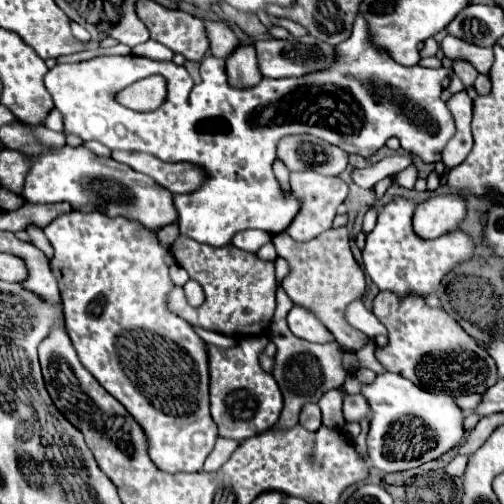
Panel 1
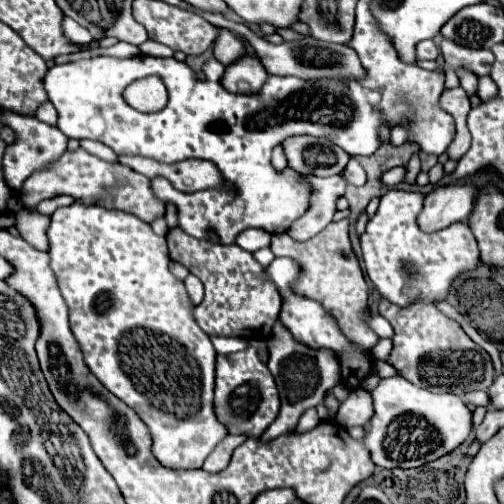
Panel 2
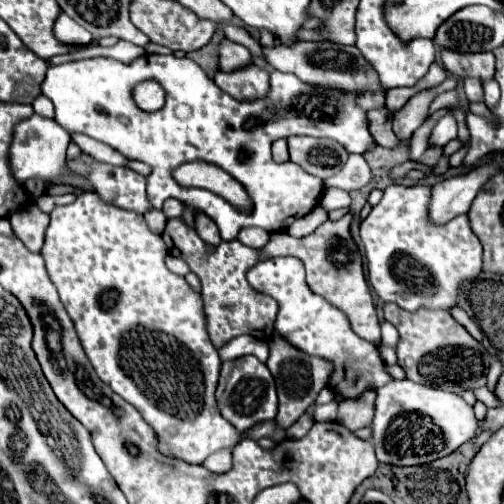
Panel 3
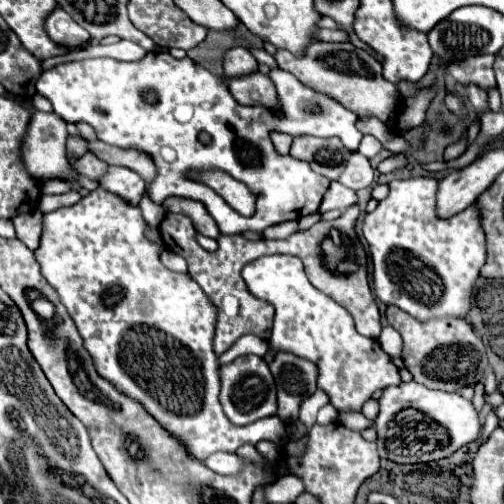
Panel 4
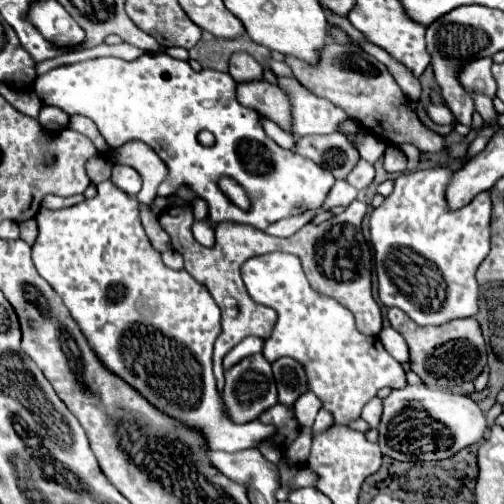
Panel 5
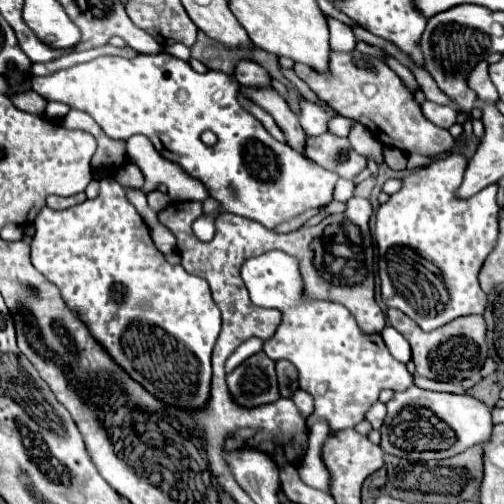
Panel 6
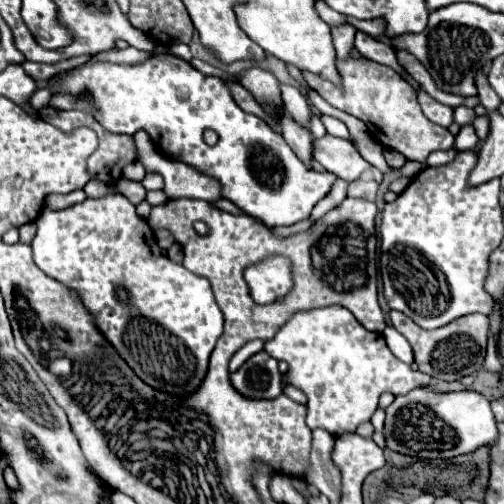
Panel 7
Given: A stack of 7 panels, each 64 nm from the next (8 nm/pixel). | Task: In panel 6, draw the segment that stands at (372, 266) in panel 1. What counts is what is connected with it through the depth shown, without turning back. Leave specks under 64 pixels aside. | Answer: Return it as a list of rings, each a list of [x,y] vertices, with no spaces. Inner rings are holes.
[[[452,154],[450,158],[446,160],[438,160],[438,162],[432,162],[430,166],[426,168],[418,168],[418,170],[412,170],[408,172],[402,182],[404,186],[400,188],[400,192],[392,194],[390,200],[386,204],[382,204],[376,212],[376,228],[374,228],[374,240],[378,244],[378,274],[380,274],[380,282],[382,282],[382,300],[388,308],[398,308],[402,310],[406,316],[410,316],[422,330],[434,330],[438,326],[444,326],[448,324],[450,320],[454,318],[460,318],[460,316],[470,316],[470,314],[484,314],[484,308],[488,306],[488,296],[482,292],[480,288],[480,282],[478,282],[478,274],[480,274],[480,268],[486,260],[486,256],[492,252],[492,248],[496,246],[496,236],[498,236],[498,204],[496,204],[496,184],[490,184],[488,188],[484,188],[482,192],[474,194],[472,198],[458,198],[456,196],[456,188],[460,188],[462,184],[462,178],[464,178],[464,166],[468,164],[468,158],[464,154]]]

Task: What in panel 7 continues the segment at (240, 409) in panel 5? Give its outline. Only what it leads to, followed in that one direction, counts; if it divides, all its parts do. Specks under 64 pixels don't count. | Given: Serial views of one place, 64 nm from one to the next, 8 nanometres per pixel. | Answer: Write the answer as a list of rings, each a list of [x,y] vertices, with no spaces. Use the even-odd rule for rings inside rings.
[[[258,352],[232,376],[232,386],[248,398],[276,398],[282,394],[282,374],[278,362],[268,352]]]

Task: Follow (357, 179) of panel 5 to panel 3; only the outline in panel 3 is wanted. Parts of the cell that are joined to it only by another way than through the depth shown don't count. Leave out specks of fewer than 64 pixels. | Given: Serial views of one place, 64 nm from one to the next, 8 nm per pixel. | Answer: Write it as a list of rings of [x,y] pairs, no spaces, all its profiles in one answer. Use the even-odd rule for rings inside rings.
[[[350,154],[344,168],[336,176],[324,180],[324,188],[338,186],[344,190],[356,190],[364,188],[368,182],[370,182],[369,165],[361,155]]]

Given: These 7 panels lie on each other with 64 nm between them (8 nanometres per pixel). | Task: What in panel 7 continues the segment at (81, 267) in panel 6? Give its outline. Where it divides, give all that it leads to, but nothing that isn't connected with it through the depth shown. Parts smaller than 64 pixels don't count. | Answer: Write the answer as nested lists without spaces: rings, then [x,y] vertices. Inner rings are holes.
[[[116,190],[104,198],[98,198],[98,200],[92,200],[92,198],[86,198],[84,202],[80,204],[74,204],[66,210],[48,210],[48,208],[42,208],[42,212],[38,214],[36,218],[36,226],[38,226],[38,232],[36,232],[36,238],[32,240],[32,250],[34,250],[34,262],[38,264],[40,270],[44,270],[50,278],[54,280],[60,280],[62,284],[66,284],[68,288],[76,290],[84,302],[84,306],[96,316],[96,326],[100,328],[100,332],[110,340],[110,344],[120,352],[120,356],[130,364],[130,368],[150,386],[154,386],[156,390],[166,390],[170,394],[178,394],[178,396],[184,396],[188,392],[194,392],[204,374],[206,374],[206,368],[208,368],[208,358],[210,358],[210,352],[214,350],[218,338],[222,336],[222,330],[224,330],[224,318],[222,318],[222,312],[214,300],[214,294],[212,294],[212,288],[210,288],[210,282],[206,278],[200,278],[196,276],[194,272],[186,270],[182,264],[176,264],[172,260],[168,260],[166,256],[160,254],[160,248],[156,244],[156,236],[154,232],[150,230],[150,226],[146,224],[144,218],[140,218],[136,214],[136,208],[132,202],[128,202],[122,194],[118,194]]]

